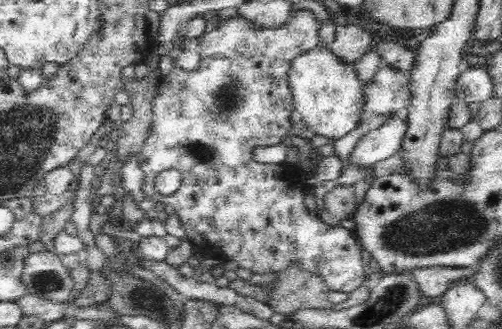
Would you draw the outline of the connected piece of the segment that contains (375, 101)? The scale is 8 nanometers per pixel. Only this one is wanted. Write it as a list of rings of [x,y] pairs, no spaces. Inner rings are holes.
[[[383,63],[373,78],[363,86],[363,112],[383,116],[404,112],[411,100],[409,84],[408,74]]]

